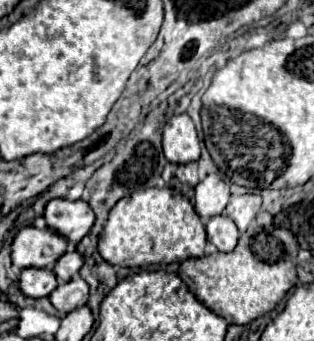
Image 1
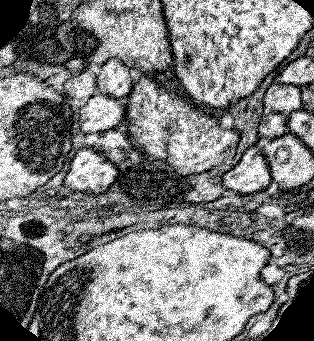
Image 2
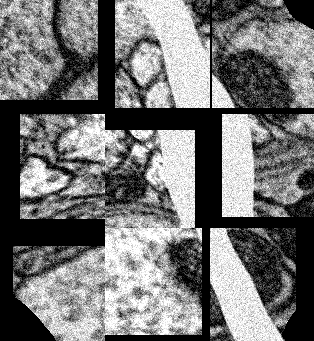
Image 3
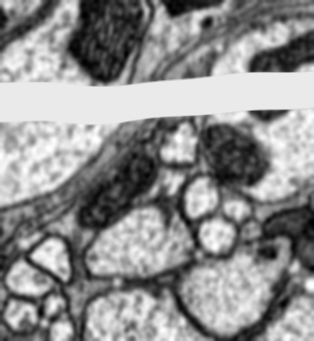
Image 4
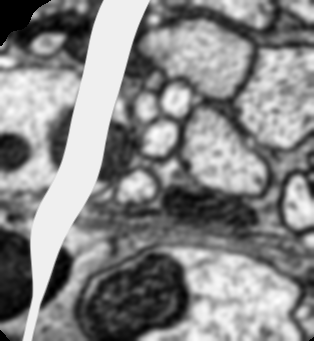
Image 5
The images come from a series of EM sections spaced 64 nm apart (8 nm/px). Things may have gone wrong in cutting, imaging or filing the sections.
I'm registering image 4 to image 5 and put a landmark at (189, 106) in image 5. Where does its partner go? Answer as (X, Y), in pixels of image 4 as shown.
(199, 240)

